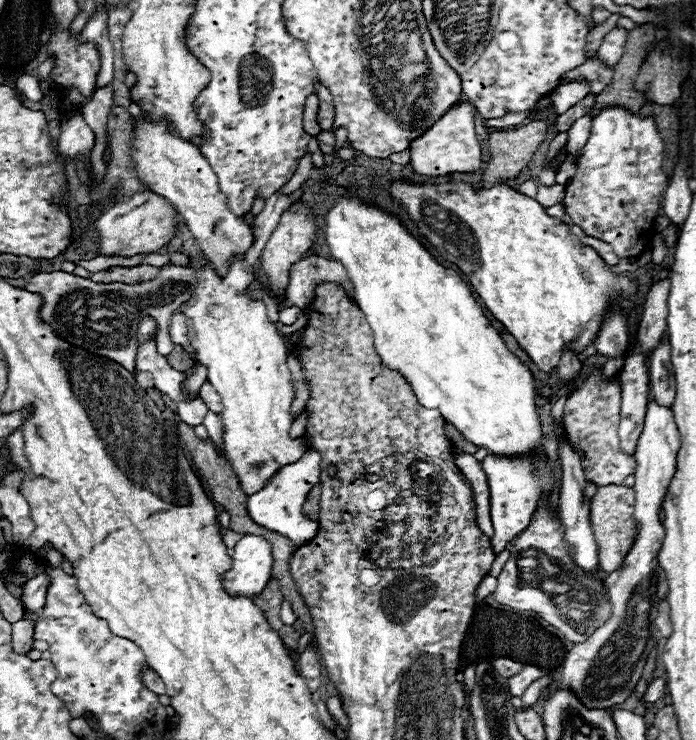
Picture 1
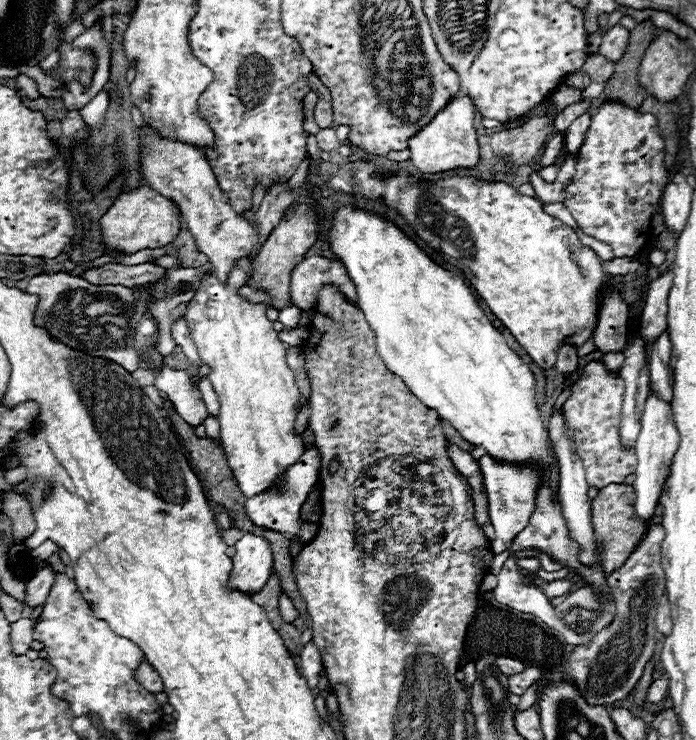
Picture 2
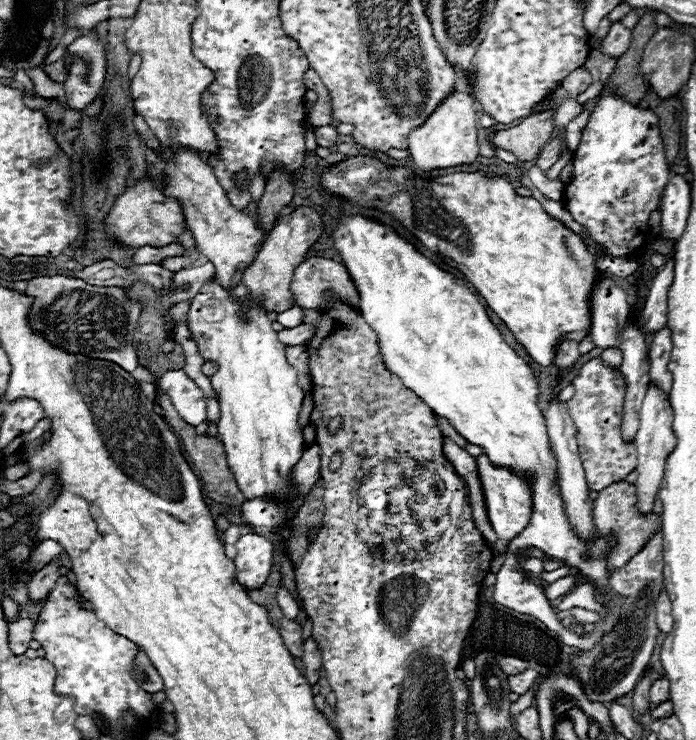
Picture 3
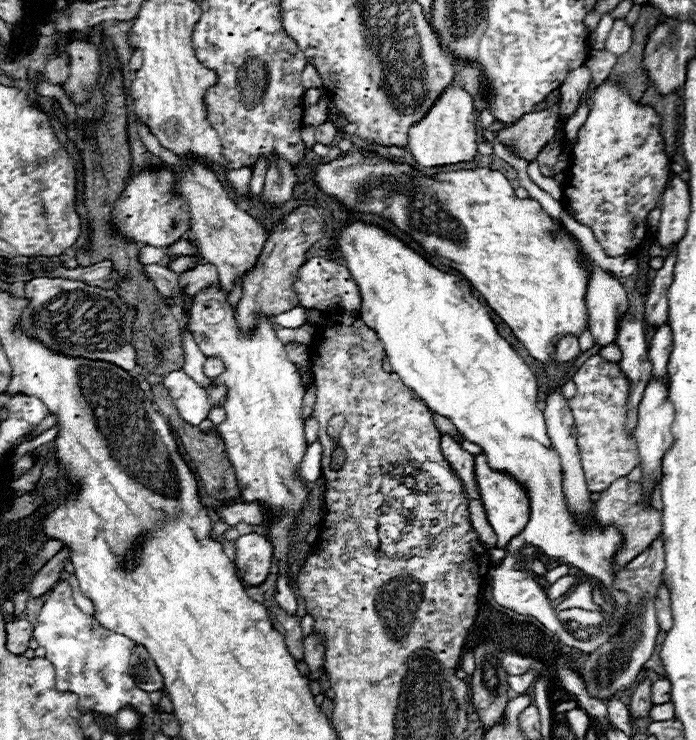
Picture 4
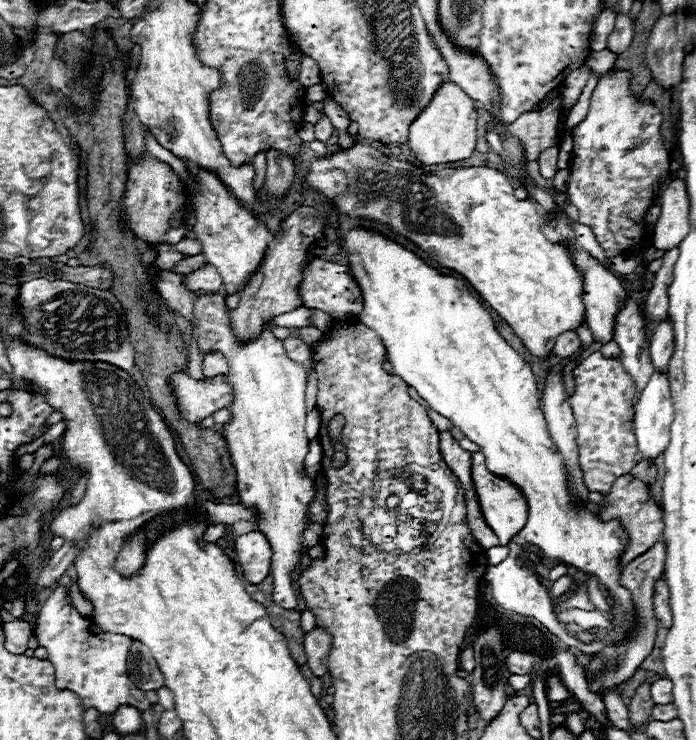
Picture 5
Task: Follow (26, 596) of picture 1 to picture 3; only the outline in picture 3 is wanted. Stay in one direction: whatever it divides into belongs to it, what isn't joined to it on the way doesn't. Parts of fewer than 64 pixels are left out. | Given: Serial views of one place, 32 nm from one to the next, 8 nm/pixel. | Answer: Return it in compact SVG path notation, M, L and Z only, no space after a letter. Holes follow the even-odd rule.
M56 556L56 564L48 564L42 570L38 570L34 574L34 578L28 582L28 598L32 604L42 602L48 592L54 588L60 572L58 572L58 564L60 564L60 556Z

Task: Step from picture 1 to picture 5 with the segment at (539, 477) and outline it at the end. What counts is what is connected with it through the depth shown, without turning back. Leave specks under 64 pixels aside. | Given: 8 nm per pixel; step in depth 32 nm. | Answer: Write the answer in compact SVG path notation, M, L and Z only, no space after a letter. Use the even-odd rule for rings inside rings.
M482 452L472 454L472 480L476 486L476 494L478 494L480 508L484 512L486 524L496 532L500 546L506 546L524 528L524 524L528 520L528 502L526 502L524 494L520 492L520 488L514 482L492 474L486 468L486 460L484 460Z

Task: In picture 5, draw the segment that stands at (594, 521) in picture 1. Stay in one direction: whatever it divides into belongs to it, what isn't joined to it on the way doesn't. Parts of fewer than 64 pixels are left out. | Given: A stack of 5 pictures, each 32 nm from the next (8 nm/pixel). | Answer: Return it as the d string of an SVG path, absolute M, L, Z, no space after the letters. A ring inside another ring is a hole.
M630 474L620 476L608 494L604 494L604 502L606 506L598 510L598 516L602 520L620 520L622 528L628 534L628 546L620 556L620 564L628 564L632 562L636 556L640 556L640 552L646 552L654 542L664 538L664 522L662 522L662 508L658 508L652 500L650 488L642 482L642 480L632 480Z

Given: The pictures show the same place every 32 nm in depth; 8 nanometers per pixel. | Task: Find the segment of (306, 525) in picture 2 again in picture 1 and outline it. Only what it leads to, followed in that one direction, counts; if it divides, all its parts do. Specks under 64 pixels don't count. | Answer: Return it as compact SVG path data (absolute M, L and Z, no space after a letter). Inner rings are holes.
M308 450L298 462L280 468L262 490L258 490L248 498L248 514L252 516L252 520L256 520L256 524L286 536L294 546L302 546L304 542L312 540L318 532L318 522L308 520L302 512L306 494L312 490L314 484L318 484L318 480L320 480L320 456L318 452Z

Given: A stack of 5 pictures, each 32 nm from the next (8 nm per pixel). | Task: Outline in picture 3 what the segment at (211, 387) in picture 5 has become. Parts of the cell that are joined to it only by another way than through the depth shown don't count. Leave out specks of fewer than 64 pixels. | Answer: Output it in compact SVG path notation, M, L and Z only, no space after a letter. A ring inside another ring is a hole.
M166 370L158 378L156 386L170 396L174 408L178 410L178 414L182 416L184 422L188 422L192 426L198 426L206 420L204 394L194 384L194 380L190 380L186 376L184 370Z

